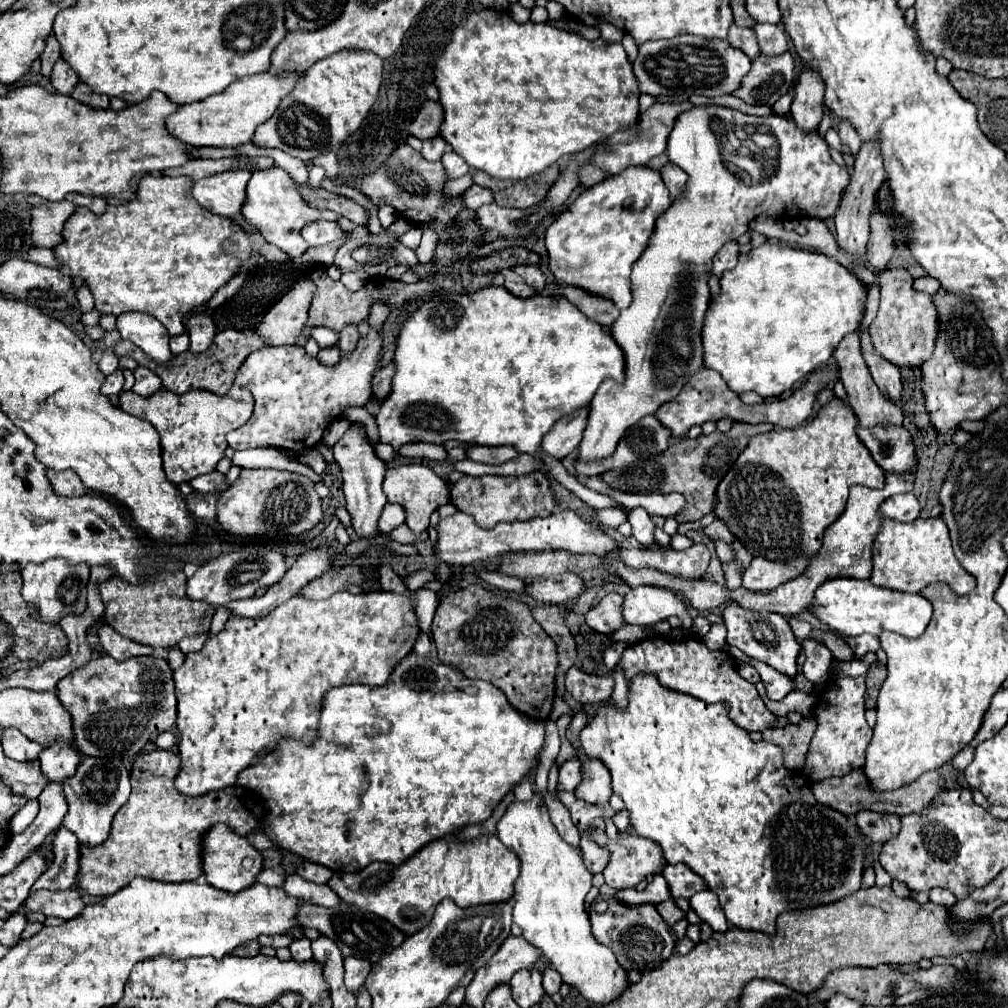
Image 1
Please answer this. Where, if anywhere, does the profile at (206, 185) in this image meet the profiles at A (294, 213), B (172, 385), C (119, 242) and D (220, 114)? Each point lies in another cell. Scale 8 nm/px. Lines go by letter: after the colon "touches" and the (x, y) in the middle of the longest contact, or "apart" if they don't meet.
A: touches (245, 192)
B: apart
C: touches (202, 206)
D: apart

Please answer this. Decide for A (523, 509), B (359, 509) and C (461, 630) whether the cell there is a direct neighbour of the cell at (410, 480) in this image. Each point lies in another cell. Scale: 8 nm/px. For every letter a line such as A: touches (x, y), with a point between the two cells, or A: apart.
A: touches (449, 490)
B: touches (382, 484)
C: apart

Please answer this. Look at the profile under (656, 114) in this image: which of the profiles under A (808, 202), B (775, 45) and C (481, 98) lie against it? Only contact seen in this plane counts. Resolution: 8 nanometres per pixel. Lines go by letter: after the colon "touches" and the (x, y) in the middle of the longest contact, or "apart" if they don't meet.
A: touches (673, 126)
B: apart
C: touches (624, 128)

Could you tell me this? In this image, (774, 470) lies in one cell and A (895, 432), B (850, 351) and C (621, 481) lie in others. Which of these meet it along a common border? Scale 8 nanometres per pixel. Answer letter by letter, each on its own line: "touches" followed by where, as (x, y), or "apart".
A: touches (867, 449)
B: touches (853, 412)
C: touches (734, 462)

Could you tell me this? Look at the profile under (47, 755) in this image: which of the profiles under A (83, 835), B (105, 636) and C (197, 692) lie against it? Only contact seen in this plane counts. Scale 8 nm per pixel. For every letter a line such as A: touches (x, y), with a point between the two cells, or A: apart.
A: touches (74, 772)
B: apart
C: apart

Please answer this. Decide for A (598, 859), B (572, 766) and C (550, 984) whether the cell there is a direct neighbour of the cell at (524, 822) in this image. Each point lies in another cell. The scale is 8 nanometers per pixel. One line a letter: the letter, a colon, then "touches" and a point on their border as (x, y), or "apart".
A: touches (583, 861)
B: apart
C: touches (558, 972)

